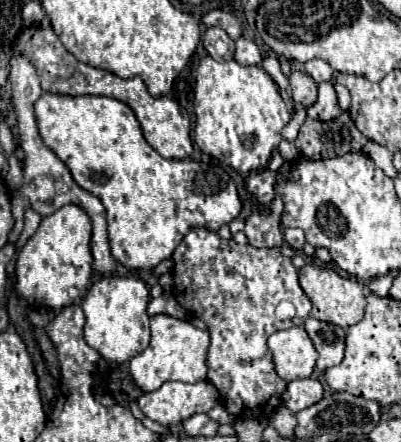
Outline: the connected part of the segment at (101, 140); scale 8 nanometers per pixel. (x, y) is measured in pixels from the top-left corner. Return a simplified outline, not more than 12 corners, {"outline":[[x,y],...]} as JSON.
{"outline":[[43,93],[41,139],[157,267],[241,211],[219,165],[161,157],[123,101]]}

